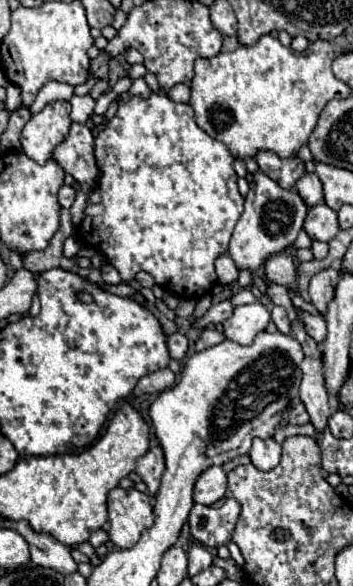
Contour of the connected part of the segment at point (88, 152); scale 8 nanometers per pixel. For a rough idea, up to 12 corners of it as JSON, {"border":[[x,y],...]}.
{"border":[[73,123],[53,159],[83,187],[71,205],[73,223],[83,219],[95,187],[93,133]]}

